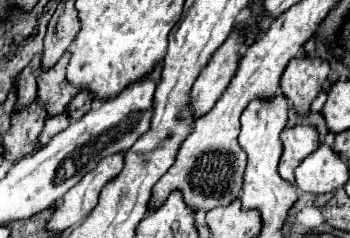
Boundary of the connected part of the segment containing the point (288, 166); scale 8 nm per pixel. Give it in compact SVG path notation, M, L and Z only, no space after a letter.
M296 125L292 129L284 129L280 139L284 145L280 159L280 177L294 183L296 167L304 157L310 155L310 151L316 151L318 147L318 131L310 125Z

